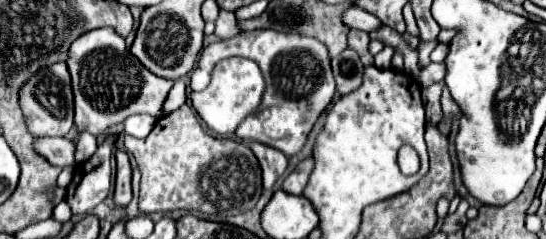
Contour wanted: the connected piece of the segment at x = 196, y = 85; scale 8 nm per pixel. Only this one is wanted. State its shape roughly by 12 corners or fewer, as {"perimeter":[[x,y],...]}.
{"perimeter":[[273,29],[207,45],[190,87],[225,57],[255,61],[265,93],[235,135],[301,151],[331,103],[321,41]]}

